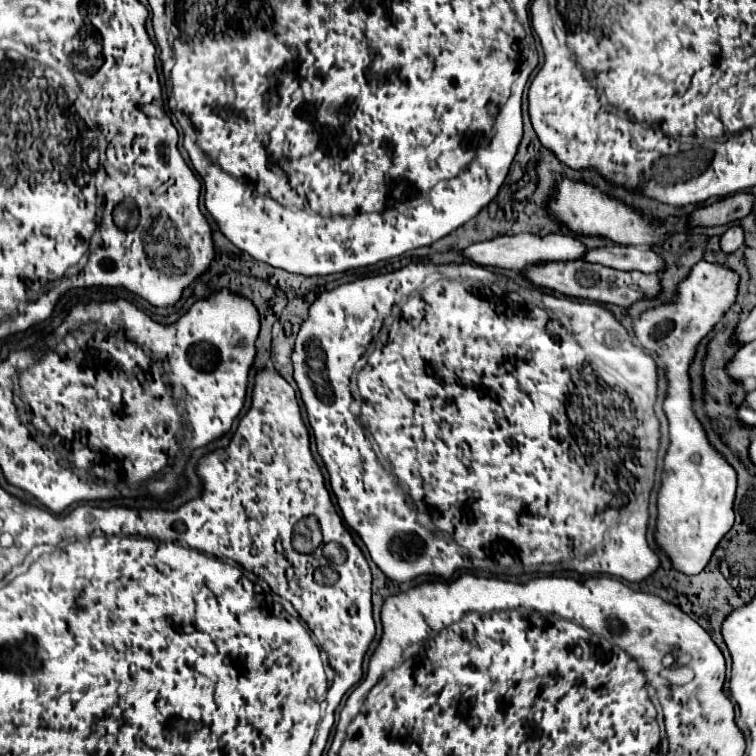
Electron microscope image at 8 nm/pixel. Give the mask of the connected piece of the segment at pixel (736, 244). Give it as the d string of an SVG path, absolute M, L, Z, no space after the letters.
M733 225L731 229L725 231L725 235L721 237L721 249L725 253L733 253L737 251L745 241L745 233L743 233L743 227L741 225Z

